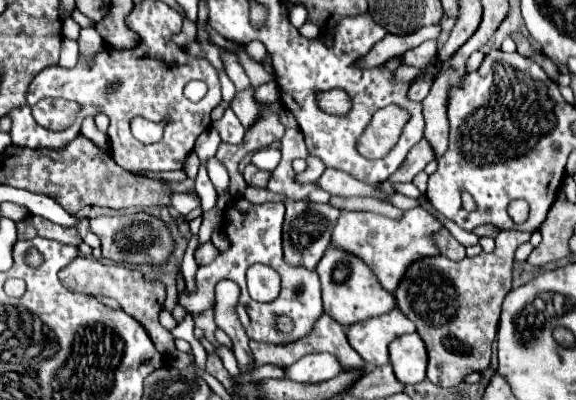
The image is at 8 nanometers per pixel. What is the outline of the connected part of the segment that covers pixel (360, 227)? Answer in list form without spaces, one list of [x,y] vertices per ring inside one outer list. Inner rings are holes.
[[[416,207],[404,213],[402,219],[394,221],[376,213],[364,213],[364,211],[342,211],[338,219],[338,227],[334,227],[332,233],[332,247],[352,253],[354,257],[360,257],[370,265],[374,275],[378,277],[380,285],[386,291],[394,291],[398,281],[402,279],[406,267],[426,255],[438,255],[434,241],[430,239],[432,233],[440,231],[440,223],[424,209]],[[362,213],[362,215],[358,215]]]

